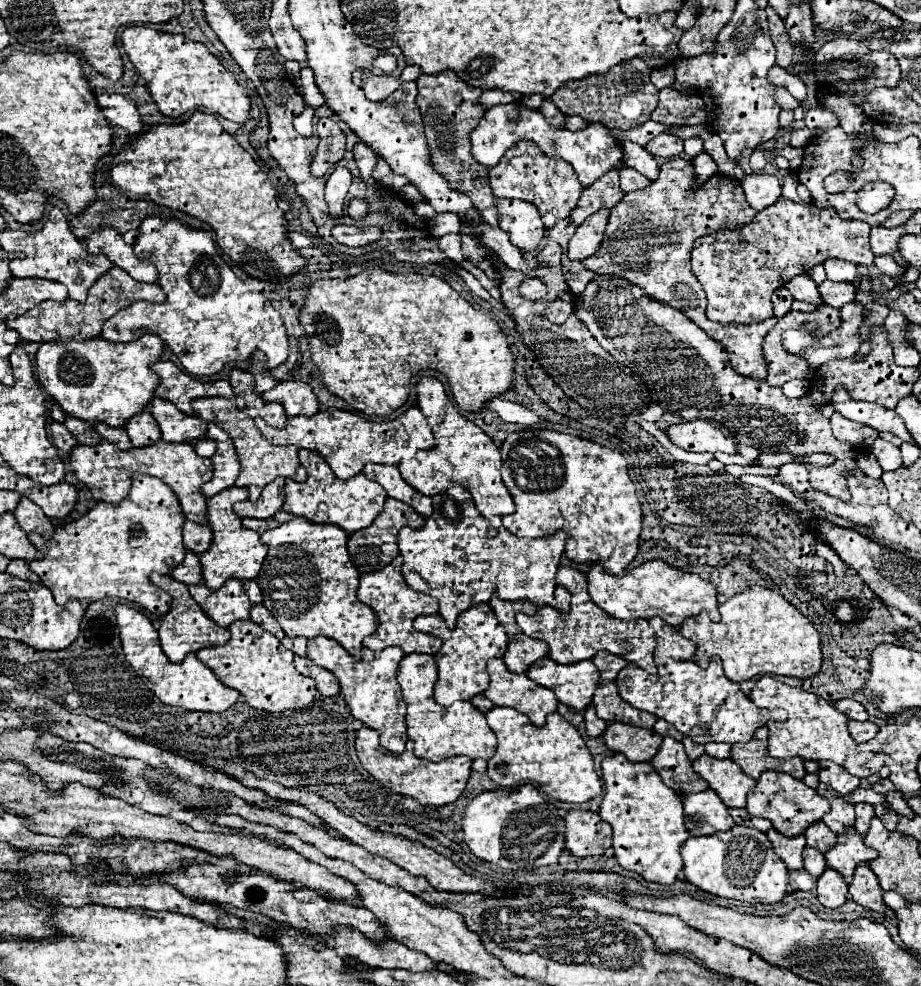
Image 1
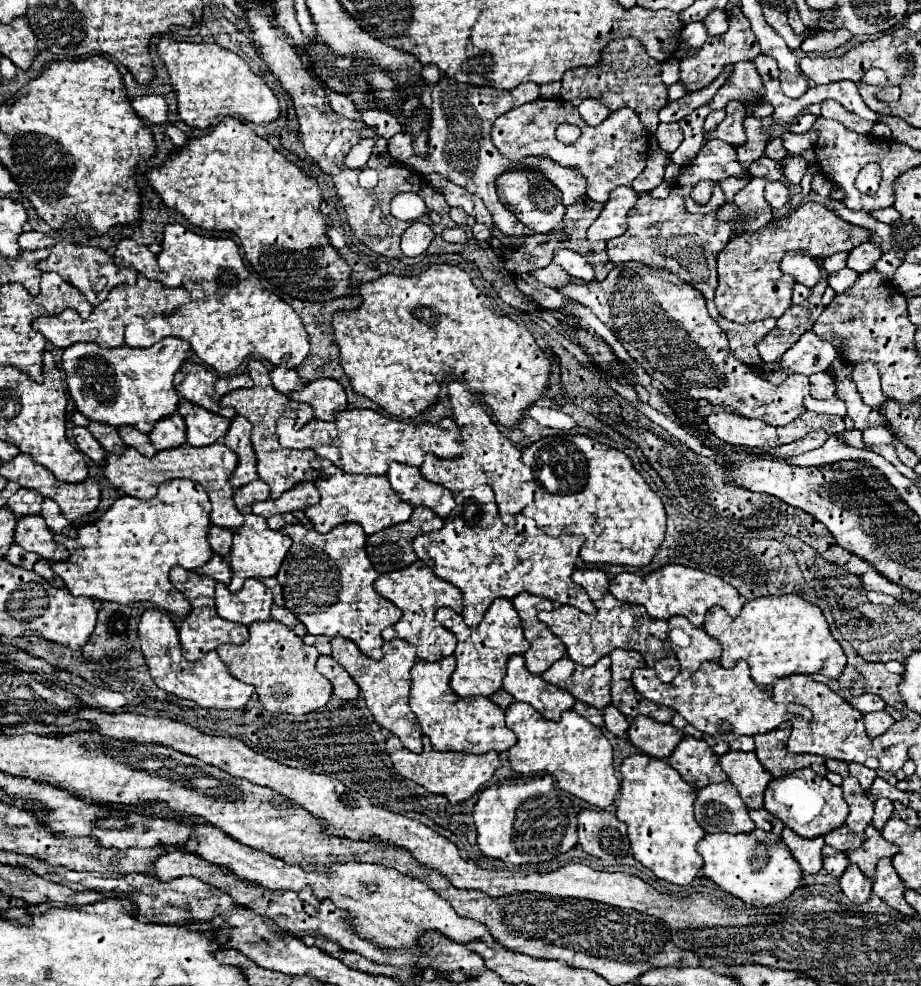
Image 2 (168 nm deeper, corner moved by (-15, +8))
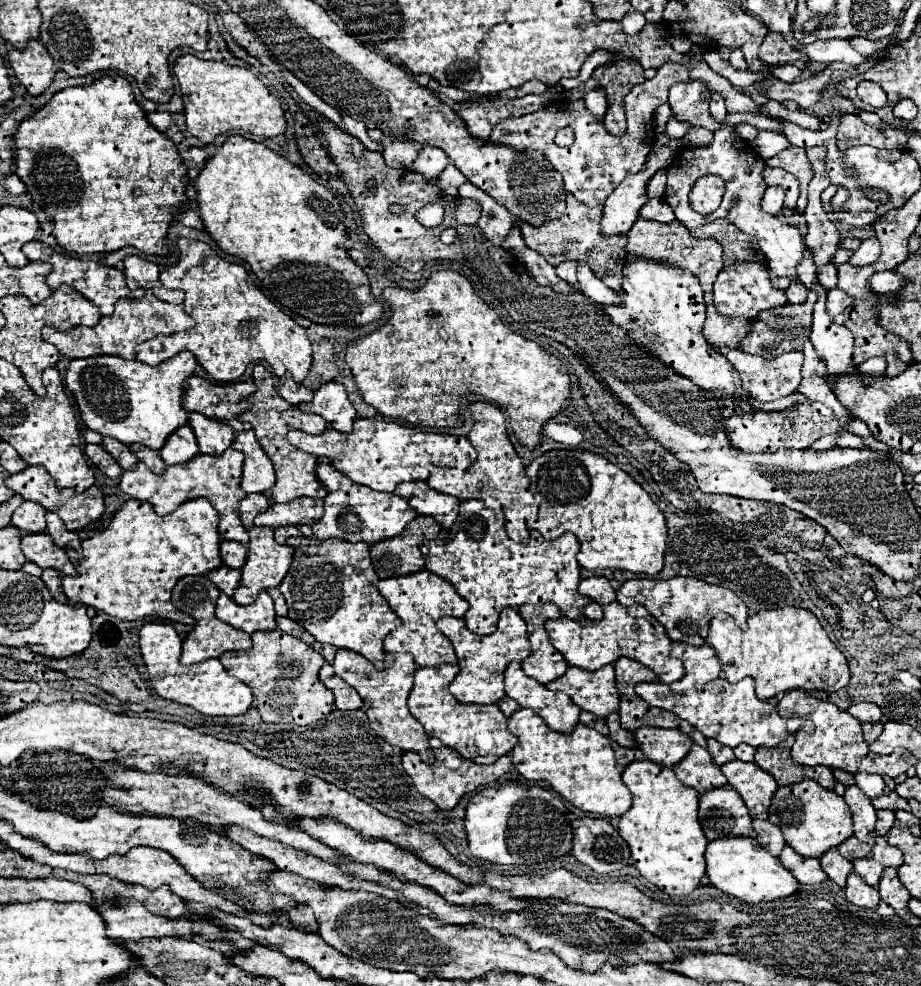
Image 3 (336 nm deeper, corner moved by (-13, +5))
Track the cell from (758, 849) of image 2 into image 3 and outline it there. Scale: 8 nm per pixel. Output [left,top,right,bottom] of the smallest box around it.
[706,837,798,903]

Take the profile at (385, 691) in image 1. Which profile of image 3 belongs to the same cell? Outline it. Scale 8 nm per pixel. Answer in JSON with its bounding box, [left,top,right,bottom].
[332,649,434,765]

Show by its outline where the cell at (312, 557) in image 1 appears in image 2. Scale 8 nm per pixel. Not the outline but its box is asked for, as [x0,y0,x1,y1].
[276,522,402,660]

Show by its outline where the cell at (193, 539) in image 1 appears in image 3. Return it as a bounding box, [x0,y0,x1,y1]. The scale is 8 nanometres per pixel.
[220,541,248,569]

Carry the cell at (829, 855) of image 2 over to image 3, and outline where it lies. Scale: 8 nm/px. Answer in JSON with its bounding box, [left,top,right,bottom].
[820,849,852,887]

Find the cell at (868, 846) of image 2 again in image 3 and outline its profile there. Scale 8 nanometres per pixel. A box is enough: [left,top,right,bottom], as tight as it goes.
[854,837,904,887]

